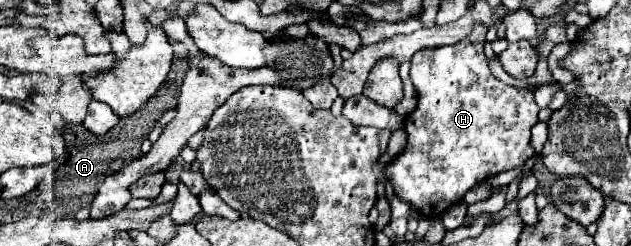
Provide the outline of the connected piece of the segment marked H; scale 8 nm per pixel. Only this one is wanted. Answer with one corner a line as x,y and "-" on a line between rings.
475,27
465,41
437,49
421,49
411,59
411,81
417,89
419,103
405,119
407,145
393,161
387,163
385,175
393,185
395,195
401,201
411,203
425,219
441,217
451,205
463,201
465,193
473,185
501,171
515,169
535,155
531,147
531,127
539,121
539,107
533,99
533,91
513,89
491,75
489,61
483,53
485,33
485,27

